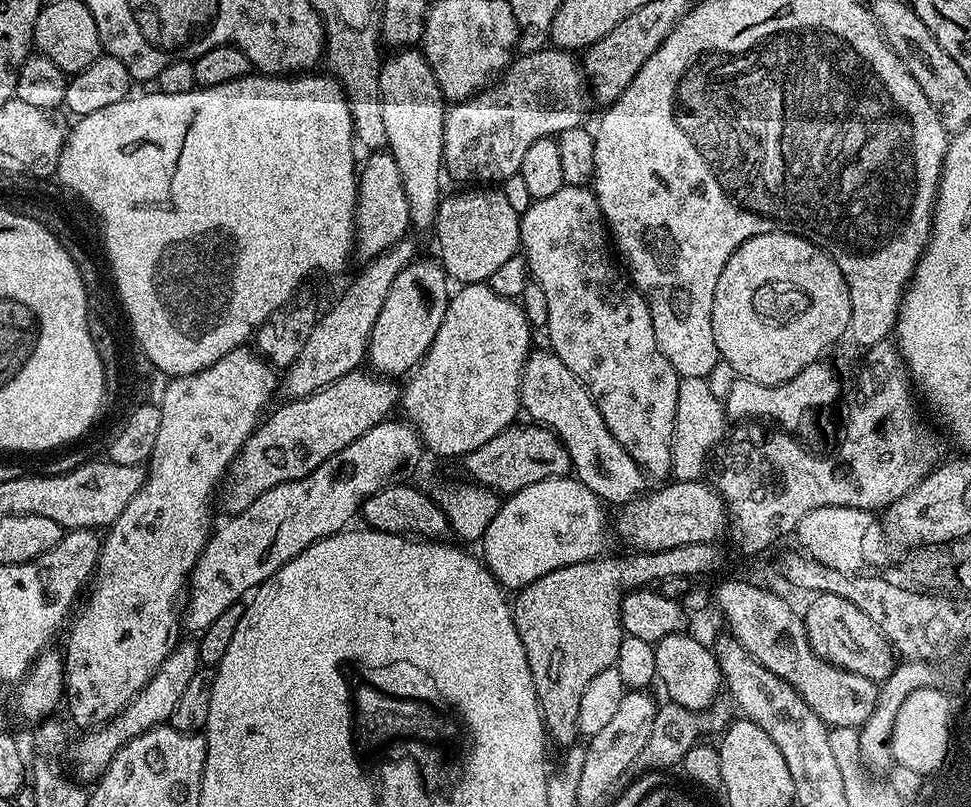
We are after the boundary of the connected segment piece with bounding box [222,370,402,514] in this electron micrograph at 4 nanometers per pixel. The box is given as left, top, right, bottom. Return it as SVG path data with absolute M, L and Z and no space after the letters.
M357 370L312 396L289 399L289 404L282 405L272 417L269 415L257 424L243 450L231 457L222 484L225 513L246 510L246 506L266 494L266 490L288 480L301 480L318 470L326 458L338 454L338 450L350 446L354 438L389 419L393 415L392 407L395 409L399 405L401 395L401 385L395 379Z

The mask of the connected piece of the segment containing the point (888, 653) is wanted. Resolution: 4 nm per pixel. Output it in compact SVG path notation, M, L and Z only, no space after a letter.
M826 593L817 595L813 600L816 601L809 606L808 612L806 611L804 625L814 654L842 670L862 674L862 678L883 682L892 673L898 660L891 641L884 636L882 630L846 598Z

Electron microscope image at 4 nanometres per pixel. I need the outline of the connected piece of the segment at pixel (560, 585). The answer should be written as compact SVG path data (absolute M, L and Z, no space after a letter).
M686 542L686 546L674 546L661 552L640 552L632 554L629 560L622 560L613 554L605 554L594 560L583 560L570 566L562 566L558 570L546 573L542 578L530 582L519 589L511 601L514 626L518 630L518 638L522 638L522 646L526 650L526 658L530 662L530 674L534 678L536 697L540 703L540 713L544 719L544 730L561 746L575 745L581 735L579 728L579 711L582 694L586 686L602 670L613 667L619 661L621 648L626 633L620 623L620 607L624 601L626 590L640 590L651 580L679 580L692 576L708 576L716 572L724 564L724 552L719 543Z

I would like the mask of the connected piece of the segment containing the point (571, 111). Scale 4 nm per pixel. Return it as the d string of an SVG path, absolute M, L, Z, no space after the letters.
M545 46L539 52L526 52L517 55L512 63L504 69L502 75L493 80L483 92L478 92L468 100L453 103L444 113L444 172L452 175L454 179L461 180L464 186L492 186L497 182L503 182L506 178L517 175L522 166L522 158L526 158L526 150L530 150L533 142L538 138L553 138L559 136L562 130L579 128L585 123L584 115L590 105L590 89L584 79L584 70L581 61L573 53L555 46Z

